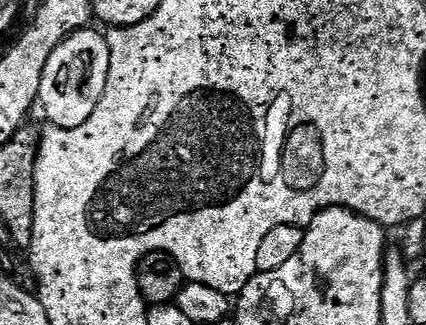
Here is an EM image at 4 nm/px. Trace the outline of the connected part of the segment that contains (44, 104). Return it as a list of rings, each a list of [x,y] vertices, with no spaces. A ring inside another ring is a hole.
[[[89,27],[71,33],[63,43],[50,55],[50,63],[46,63],[46,71],[42,75],[39,108],[51,124],[63,129],[73,129],[90,115],[94,115],[94,107],[98,107],[98,99],[102,99],[102,91],[106,91],[106,75],[110,71],[110,47],[107,36],[103,32],[95,33]]]

